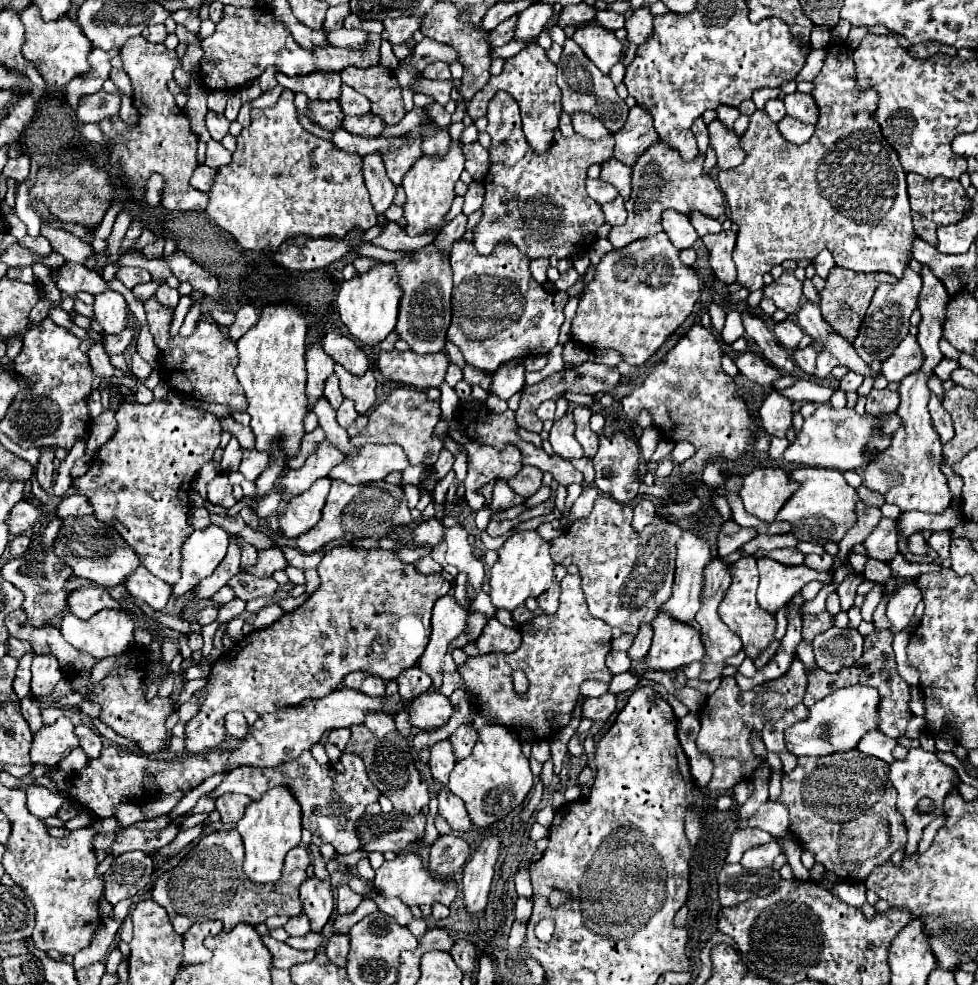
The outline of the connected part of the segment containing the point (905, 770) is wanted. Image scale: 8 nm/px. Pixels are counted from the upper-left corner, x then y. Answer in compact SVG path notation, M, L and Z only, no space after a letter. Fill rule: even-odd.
M922 747L910 749L908 755L906 755L906 759L894 761L894 763L890 765L890 781L892 781L892 785L894 785L896 791L898 791L896 809L904 815L904 821L906 821L906 827L908 827L908 845L906 845L904 851L906 857L910 857L910 855L916 853L918 841L922 839L924 827L926 827L932 819L936 819L936 817L940 817L940 815L944 813L942 803L944 803L946 795L952 793L954 789L958 789L958 785L954 783L956 777L958 777L958 773L956 773L954 767L944 765L934 753L924 751ZM922 797L932 797L932 799L934 799L934 811L928 813L928 815L918 815L916 805L918 805L918 801L920 801Z

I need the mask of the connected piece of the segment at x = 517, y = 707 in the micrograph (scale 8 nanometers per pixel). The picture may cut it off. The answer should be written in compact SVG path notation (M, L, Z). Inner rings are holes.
M566 575L560 581L562 595L558 611L554 615L534 617L530 623L524 623L522 645L514 653L470 657L460 667L472 703L480 705L484 713L494 715L498 725L512 727L522 741L552 739L558 729L568 725L580 695L580 683L586 679L612 679L612 673L604 663L612 649L612 627L596 617L590 617L580 581L580 575ZM518 669L526 673L530 683L524 697L518 697L512 687L512 673Z

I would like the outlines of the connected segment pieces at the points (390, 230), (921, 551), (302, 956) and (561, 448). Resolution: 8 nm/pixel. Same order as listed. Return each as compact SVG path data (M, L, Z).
M388 223L386 229L372 241L374 245L380 245L380 247L386 247L390 251L416 251L416 249L422 249L424 245L428 245L432 241L430 235L422 235L422 237L408 237L406 231L396 223Z
M920 532L914 533L909 539L909 552L920 556L927 555L926 541Z
M262 937L264 945L268 947L268 951L274 955L274 961L272 965L278 967L278 969L290 969L292 965L298 965L298 963L306 963L306 961L312 961L314 959L314 951L300 951L300 949L294 949L286 943L280 943L272 937Z
M570 411L562 419L554 421L552 431L550 431L550 443L556 451L556 455L560 455L562 459L574 459L574 457L584 455L582 445L574 437L574 421L572 421Z

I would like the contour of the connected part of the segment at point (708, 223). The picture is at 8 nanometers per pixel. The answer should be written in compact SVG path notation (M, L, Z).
M690 213L688 217L690 217L690 221L692 221L692 225L694 225L694 229L698 231L700 237L704 237L708 233L720 233L722 231L722 225L720 225L718 219L706 217L702 213Z

